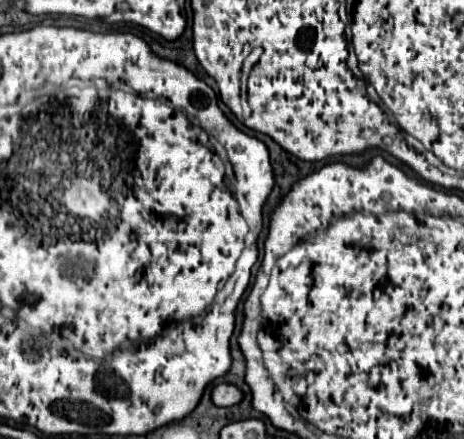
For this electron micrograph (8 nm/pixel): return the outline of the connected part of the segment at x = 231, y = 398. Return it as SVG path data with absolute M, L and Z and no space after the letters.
M221 383L213 389L211 393L211 399L217 407L231 407L231 405L237 405L243 401L243 391L235 385L229 385L229 383Z

